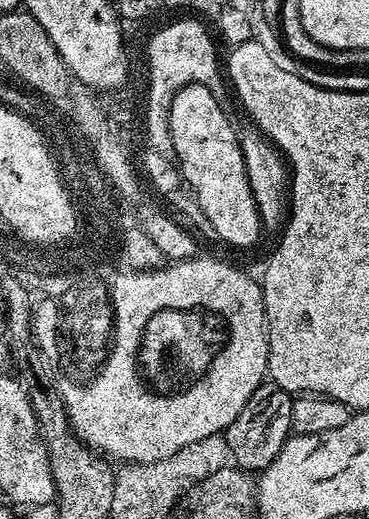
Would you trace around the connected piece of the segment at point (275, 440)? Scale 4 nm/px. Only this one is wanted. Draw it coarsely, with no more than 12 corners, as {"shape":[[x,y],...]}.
{"shape":[[270,380],[225,431],[240,470],[262,472],[292,433],[292,395]]}

